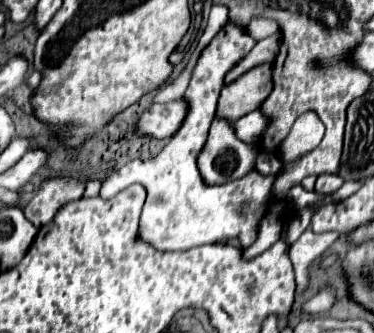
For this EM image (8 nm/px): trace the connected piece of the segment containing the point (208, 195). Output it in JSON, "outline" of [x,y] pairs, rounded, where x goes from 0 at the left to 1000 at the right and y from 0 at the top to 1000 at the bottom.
{"outline":[[[604,69],[540,153],[513,213],[508,255],[492,279],[503,339],[455,429],[422,471],[396,483],[348,483],[273,550],[273,598],[299,598],[332,562],[358,550],[374,550],[390,568],[396,592],[374,652],[369,718],[422,754],[487,754],[610,718],[636,718],[647,742],[663,742],[684,718],[684,676],[717,628],[722,544],[733,544],[733,532],[668,514],[647,538],[599,556],[551,556],[527,502],[527,468],[545,435],[545,411],[556,405],[556,375],[578,339],[588,267],[599,261],[599,225],[679,141],[679,129],[684,123],[674,123],[652,81]]]}

